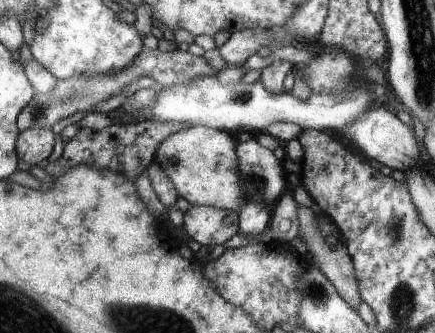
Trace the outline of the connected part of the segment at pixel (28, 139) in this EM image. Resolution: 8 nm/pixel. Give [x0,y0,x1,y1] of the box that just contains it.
[17,128,55,165]

